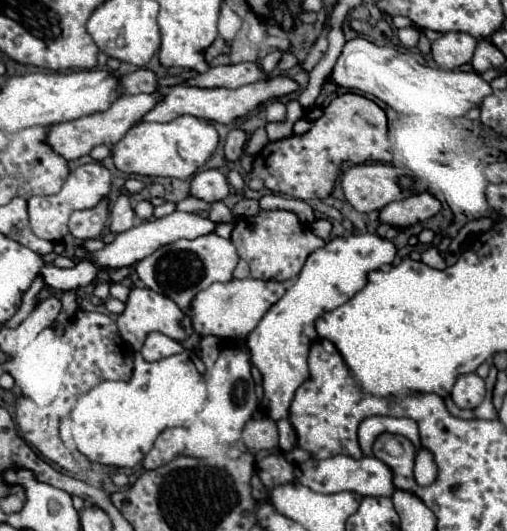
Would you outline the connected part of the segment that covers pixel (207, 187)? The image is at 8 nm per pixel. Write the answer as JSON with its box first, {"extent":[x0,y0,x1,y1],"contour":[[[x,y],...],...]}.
{"extent":[190,170,230,202],"contour":[[[204,170],[192,178],[190,192],[192,196],[202,198],[206,202],[216,202],[224,200],[230,194],[230,188],[226,176],[220,170]]]}

